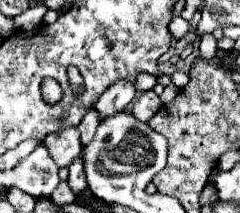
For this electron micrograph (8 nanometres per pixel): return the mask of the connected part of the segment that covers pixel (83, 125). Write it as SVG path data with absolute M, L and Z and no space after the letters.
M89 111L85 117L83 117L83 121L79 123L79 133L81 133L81 143L83 145L87 145L87 143L91 143L93 141L93 135L95 135L95 131L97 131L97 127L99 127L99 123L101 123L101 117L97 115L97 111Z

